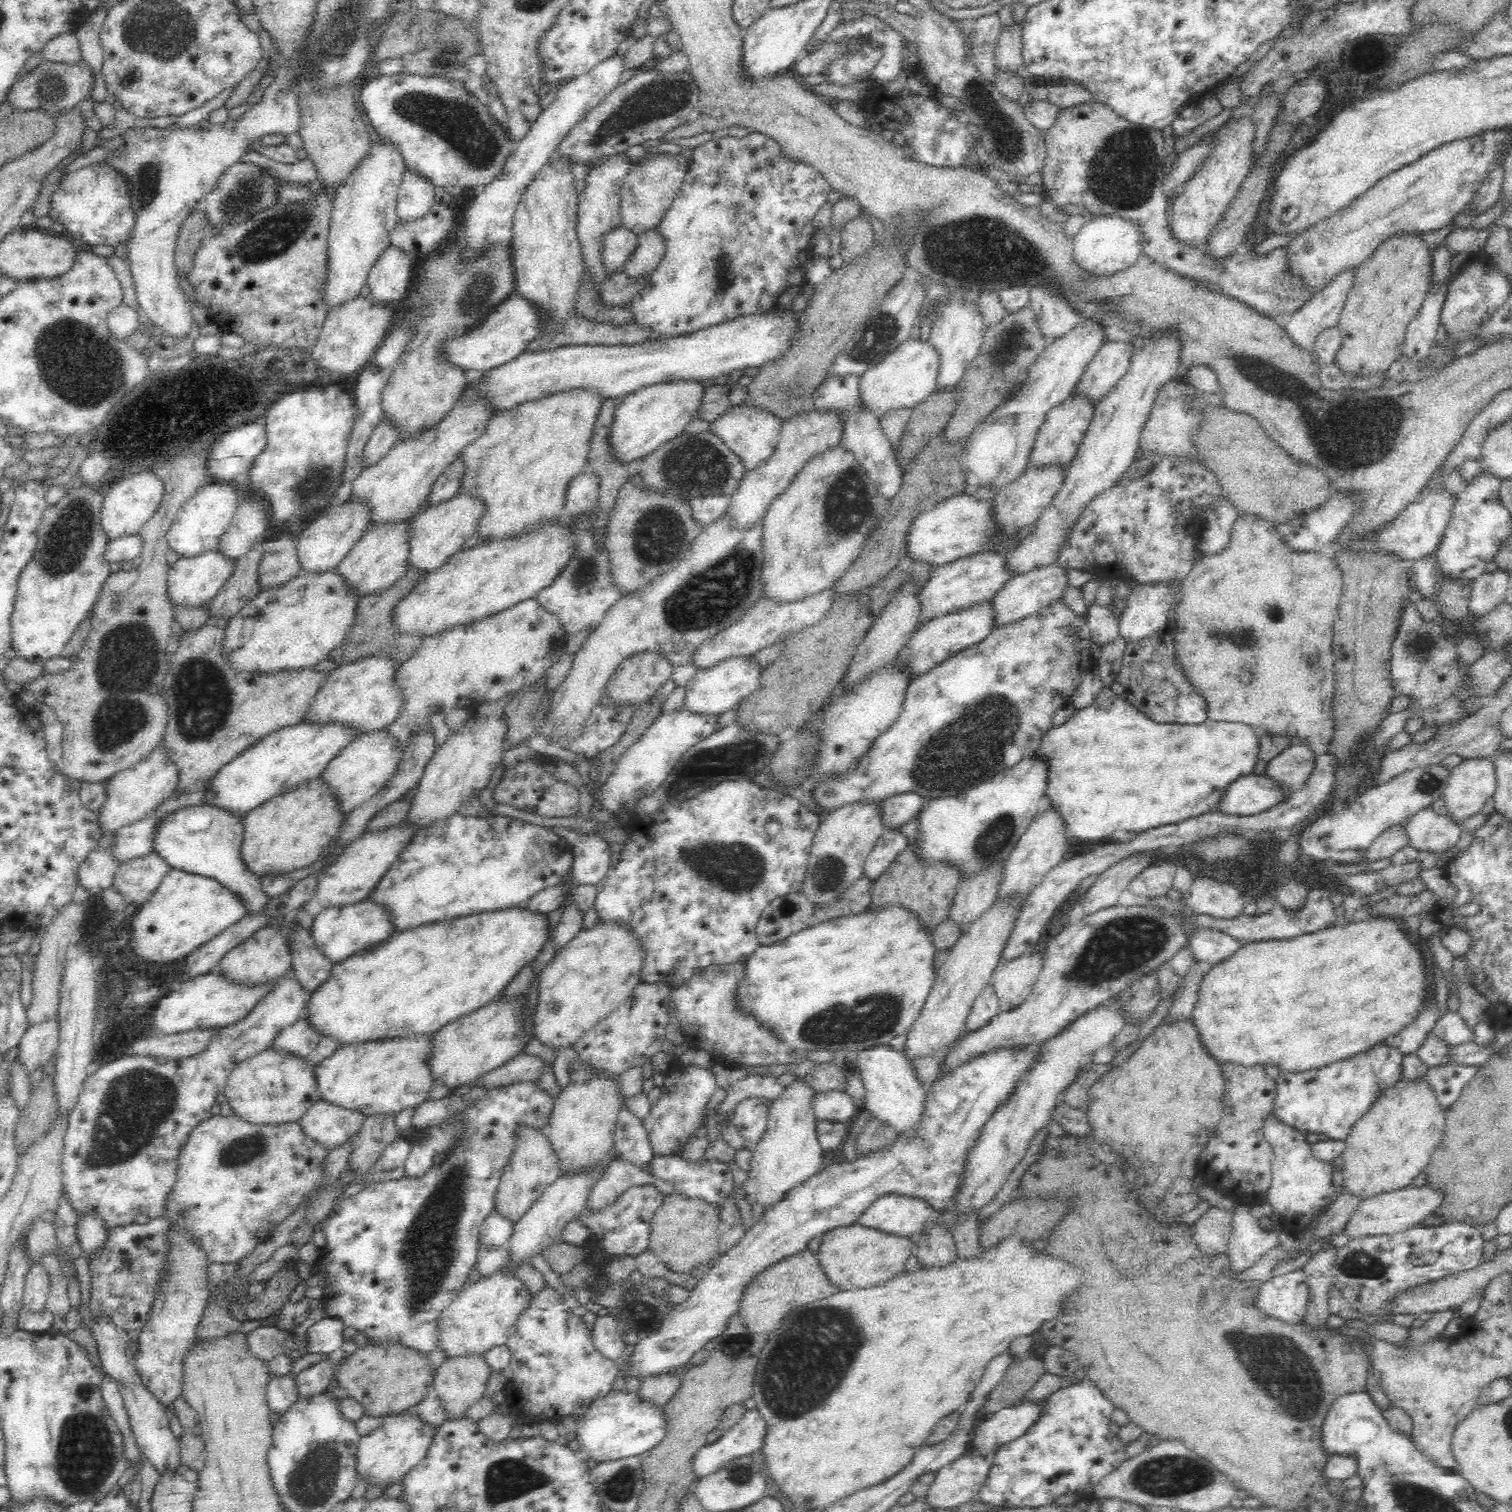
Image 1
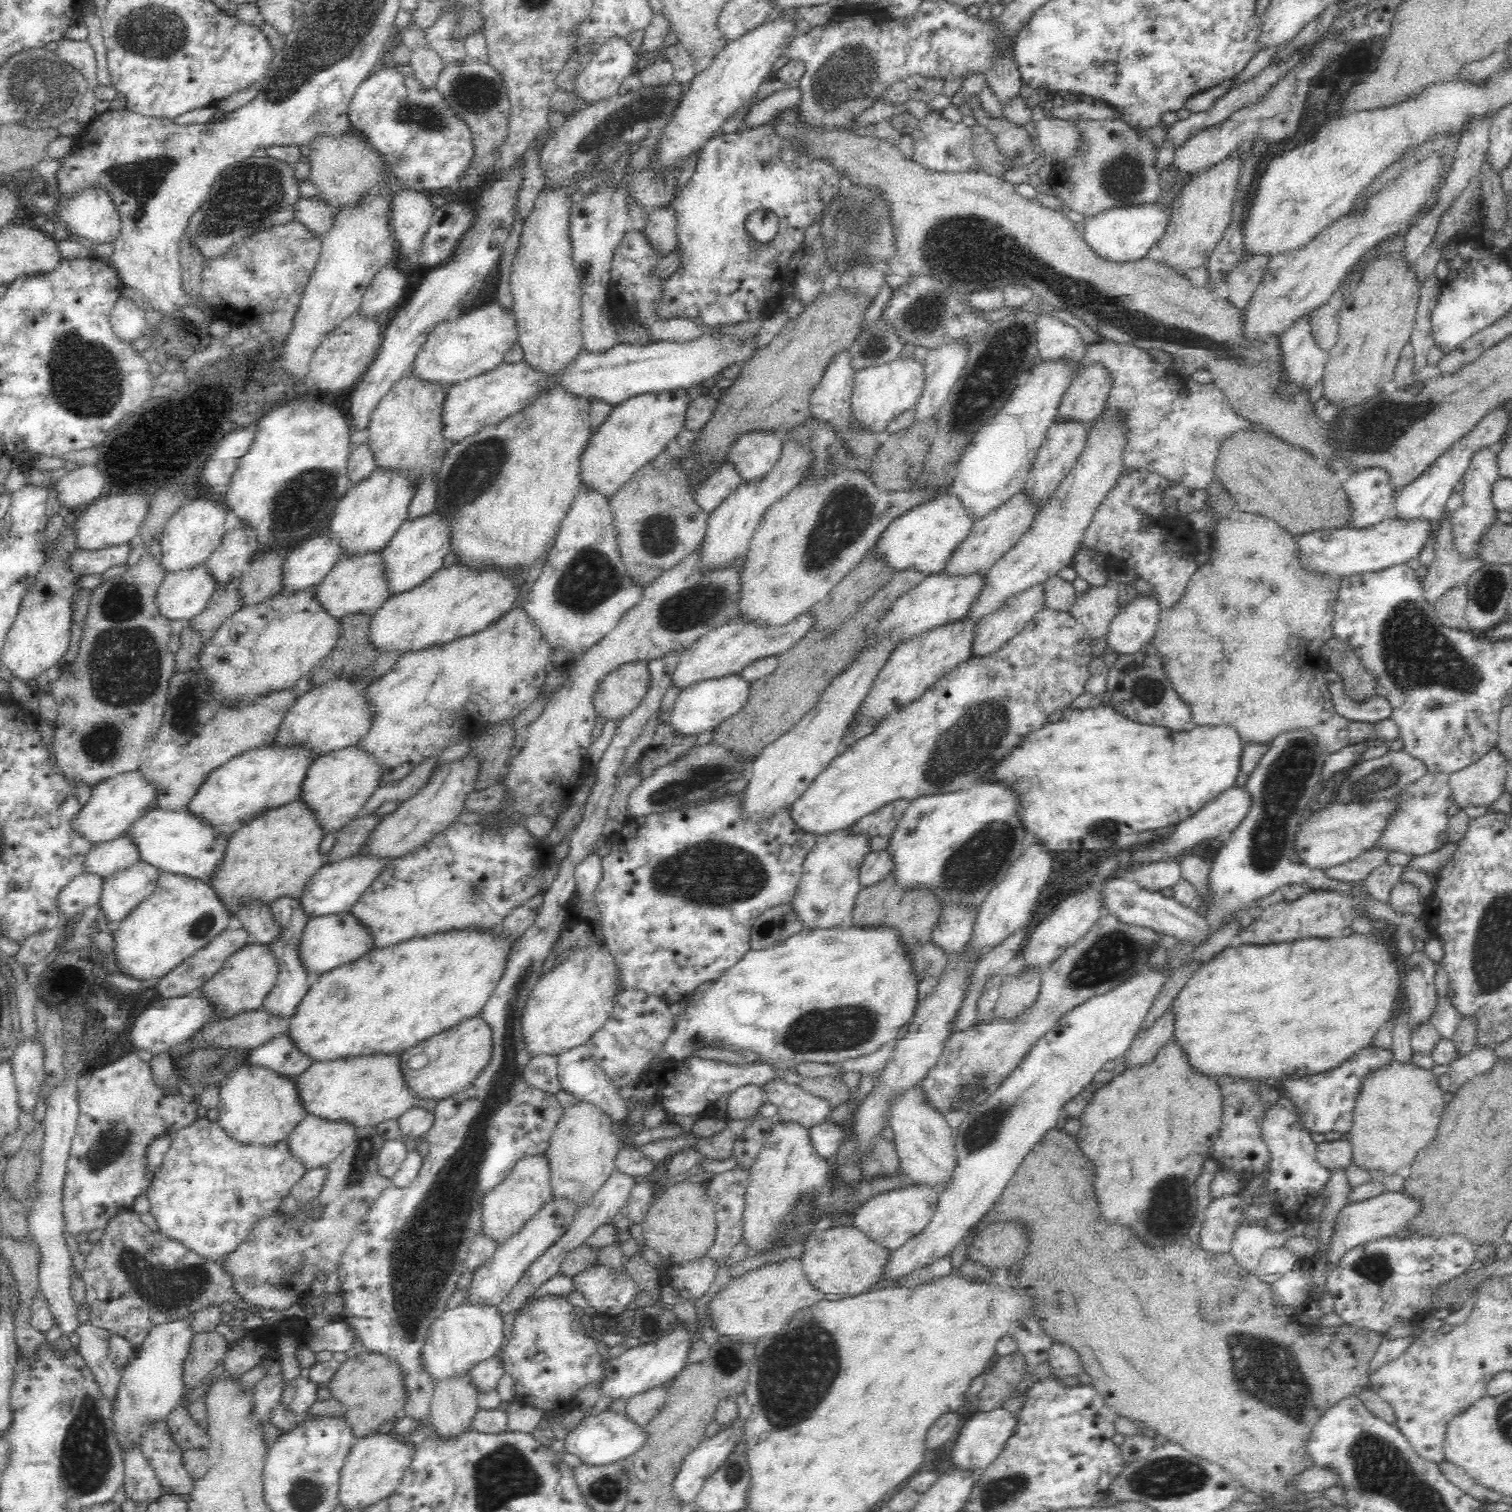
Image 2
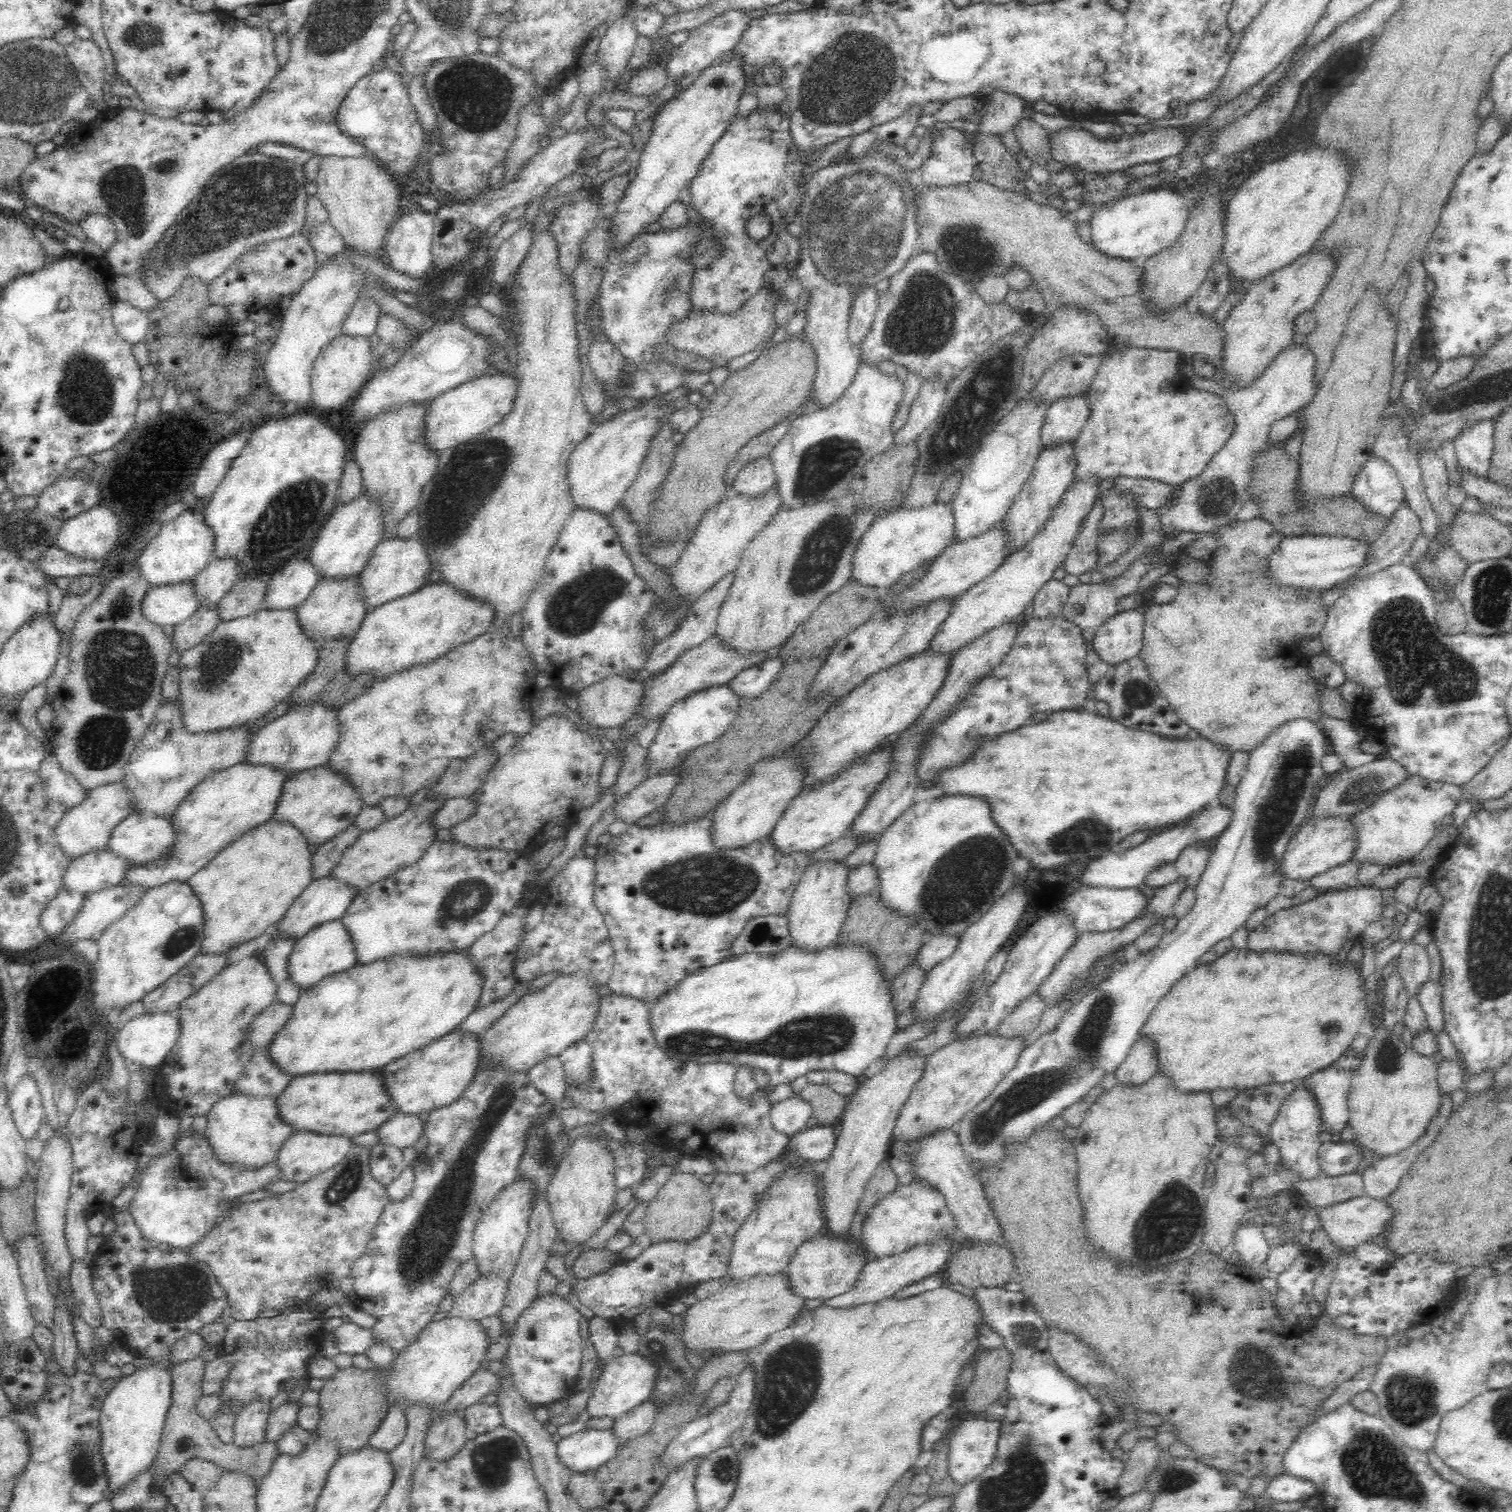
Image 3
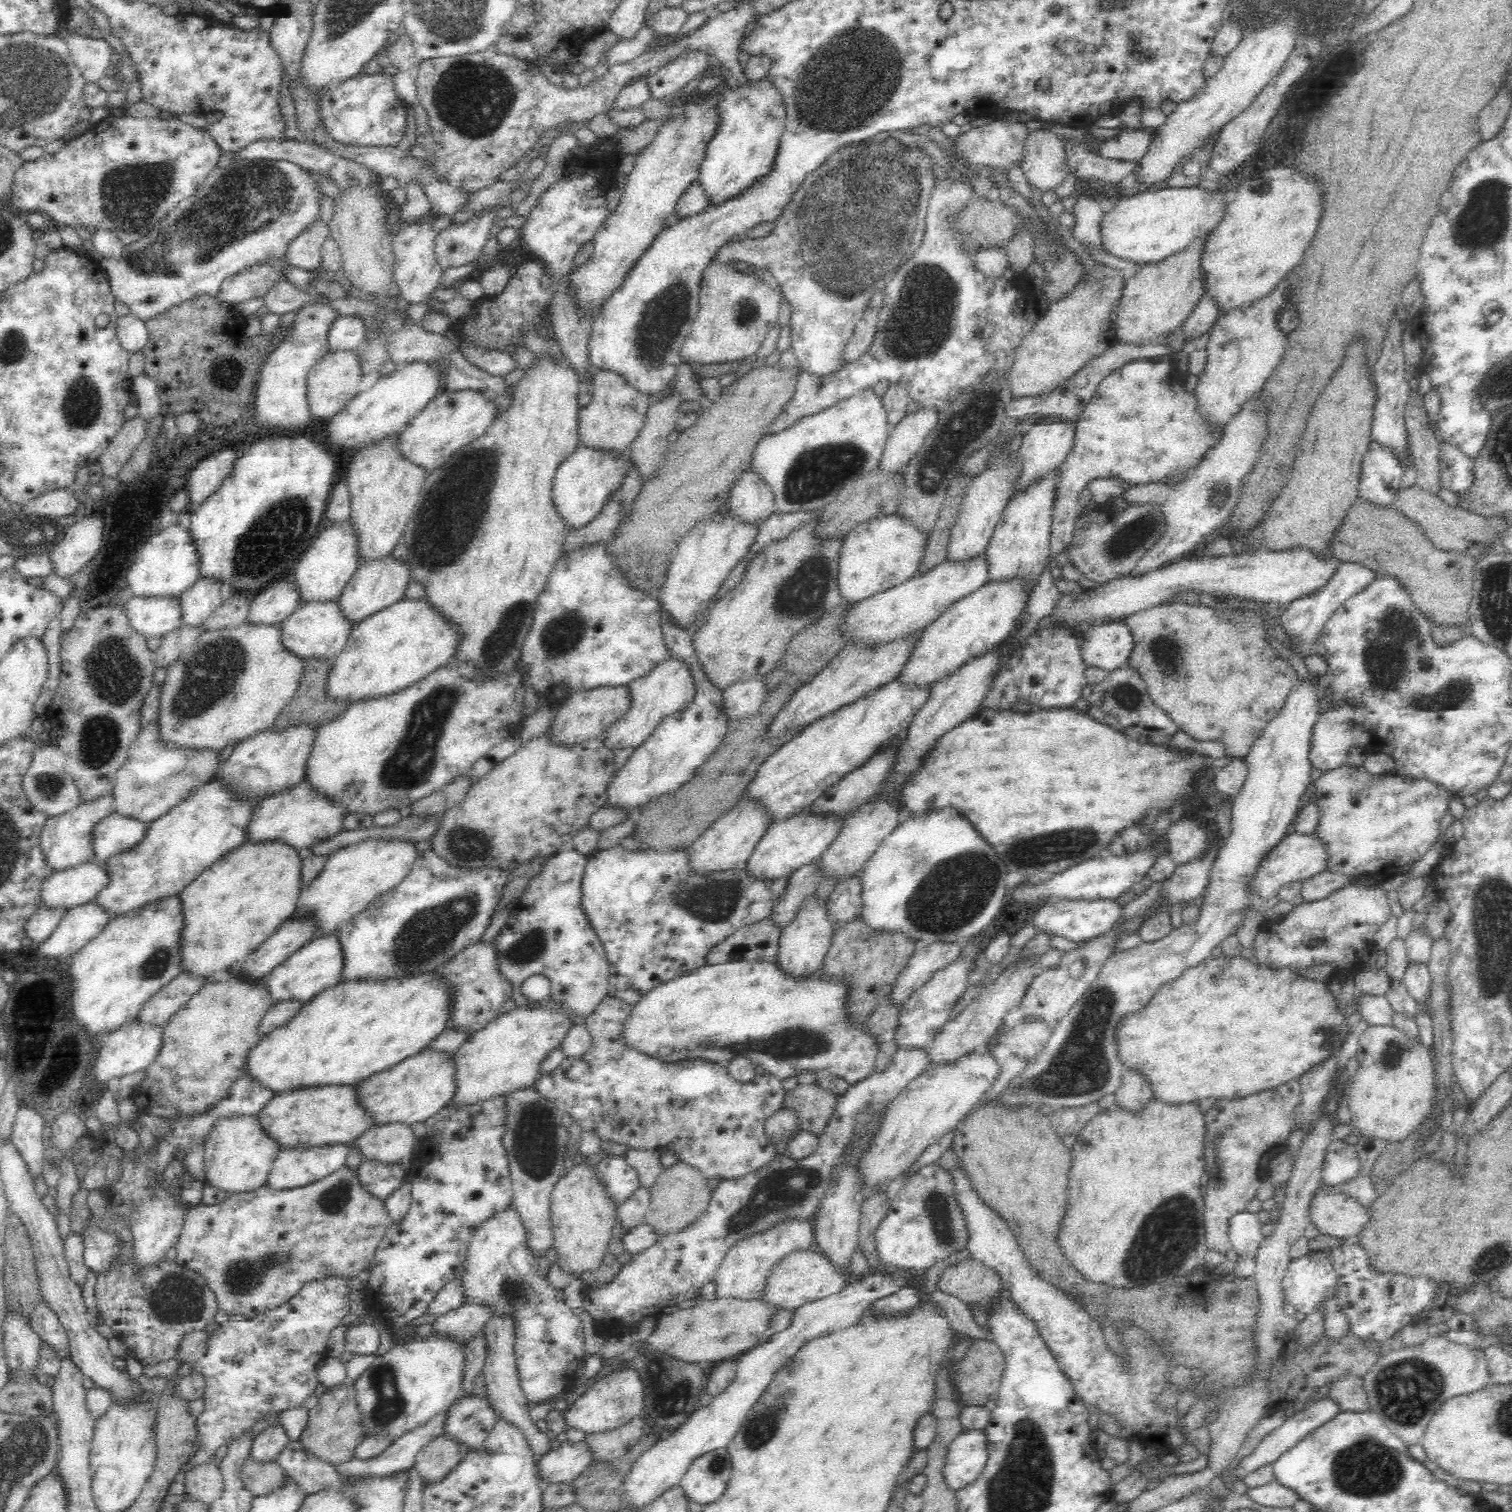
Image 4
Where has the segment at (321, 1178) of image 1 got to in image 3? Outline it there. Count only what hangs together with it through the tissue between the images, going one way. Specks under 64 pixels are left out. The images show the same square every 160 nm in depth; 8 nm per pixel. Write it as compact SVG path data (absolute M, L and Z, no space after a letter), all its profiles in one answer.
M186 1128L176 1139L173 1149L154 1160L140 1178L128 1211L142 1227L144 1237L152 1244L168 1244L182 1251L196 1246L232 1216L232 1210L243 1204L238 1200L244 1194L266 1190L270 1184L282 1180L282 1167L276 1160L259 1167L246 1163L228 1163L212 1147L208 1135Z

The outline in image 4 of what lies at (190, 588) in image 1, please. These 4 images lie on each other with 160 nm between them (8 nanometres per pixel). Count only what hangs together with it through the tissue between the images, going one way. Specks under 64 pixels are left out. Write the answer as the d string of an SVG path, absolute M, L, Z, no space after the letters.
M131 596L126 601L127 616L136 631L147 637L162 637L182 624L180 596Z

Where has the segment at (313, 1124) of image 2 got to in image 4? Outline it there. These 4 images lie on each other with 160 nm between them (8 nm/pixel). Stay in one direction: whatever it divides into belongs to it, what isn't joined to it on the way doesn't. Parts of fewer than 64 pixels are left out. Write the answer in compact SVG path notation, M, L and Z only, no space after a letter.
M347 1143L310 1145L309 1147L300 1145L281 1147L266 1180L268 1186L276 1190L286 1190L306 1186L306 1184L313 1183L323 1176L328 1176L328 1174L344 1165L346 1156L348 1156L348 1147Z

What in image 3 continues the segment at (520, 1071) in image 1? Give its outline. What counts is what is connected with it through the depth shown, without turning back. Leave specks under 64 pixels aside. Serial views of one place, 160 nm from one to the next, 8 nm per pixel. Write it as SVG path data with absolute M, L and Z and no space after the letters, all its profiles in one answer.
M546 1057L527 1071L530 1083L552 1101L561 1102L568 1087L559 1057Z

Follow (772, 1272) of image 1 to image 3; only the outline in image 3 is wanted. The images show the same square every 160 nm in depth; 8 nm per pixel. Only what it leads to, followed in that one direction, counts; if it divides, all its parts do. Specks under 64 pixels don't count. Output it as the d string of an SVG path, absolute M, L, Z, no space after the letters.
M786 1270L754 1274L739 1281L732 1279L719 1292L692 1304L681 1315L684 1319L684 1330L680 1339L685 1348L694 1355L698 1350L709 1354L720 1350L748 1351L758 1346L757 1344L762 1344L774 1332L790 1326L806 1306L806 1300L795 1292Z

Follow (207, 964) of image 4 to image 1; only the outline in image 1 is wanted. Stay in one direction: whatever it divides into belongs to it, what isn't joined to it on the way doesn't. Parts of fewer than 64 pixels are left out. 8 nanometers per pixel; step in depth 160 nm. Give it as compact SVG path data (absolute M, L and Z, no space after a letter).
M322 777L300 781L246 814L242 859L259 878L262 874L306 868L325 853L344 818L338 793L328 781Z

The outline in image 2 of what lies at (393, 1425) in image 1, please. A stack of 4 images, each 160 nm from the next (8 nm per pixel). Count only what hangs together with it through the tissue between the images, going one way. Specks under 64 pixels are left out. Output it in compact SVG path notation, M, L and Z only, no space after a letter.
M390 1431L388 1434L374 1433L370 1436L364 1436L357 1438L353 1443L353 1446L346 1456L346 1462L342 1466L342 1472L340 1472L340 1492L338 1492L338 1506L344 1506L345 1510L352 1510L352 1508L366 1508L370 1504L375 1504L381 1499L388 1498L389 1494L392 1494L412 1460L414 1460L414 1454L416 1454L416 1443L411 1440L409 1434L395 1434Z

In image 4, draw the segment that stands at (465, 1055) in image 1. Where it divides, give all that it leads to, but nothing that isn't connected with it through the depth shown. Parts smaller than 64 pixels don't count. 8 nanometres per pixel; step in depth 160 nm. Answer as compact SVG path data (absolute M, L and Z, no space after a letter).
M422 1049L414 1056L361 1081L358 1099L372 1113L376 1124L402 1121L411 1125L425 1121L450 1105L452 1096L458 1091L456 1080L454 1053Z

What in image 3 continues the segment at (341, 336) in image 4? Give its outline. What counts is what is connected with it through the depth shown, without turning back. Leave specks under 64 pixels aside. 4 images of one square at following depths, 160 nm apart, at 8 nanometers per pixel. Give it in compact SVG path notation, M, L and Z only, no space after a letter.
M374 297L359 298L352 306L350 316L345 320L342 334L370 337L376 333L378 320L382 314L378 299L374 299Z

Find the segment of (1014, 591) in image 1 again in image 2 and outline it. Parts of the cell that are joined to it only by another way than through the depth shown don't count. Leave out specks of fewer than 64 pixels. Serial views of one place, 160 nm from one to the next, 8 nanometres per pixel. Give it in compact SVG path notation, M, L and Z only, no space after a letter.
M1038 581L1027 589L1010 595L1007 599L1000 608L996 608L996 610L978 620L972 655L985 655L986 653L994 652L1016 635L1017 632L1020 632L1037 612L1042 611L1046 607L1046 587L1044 587L1044 582Z

